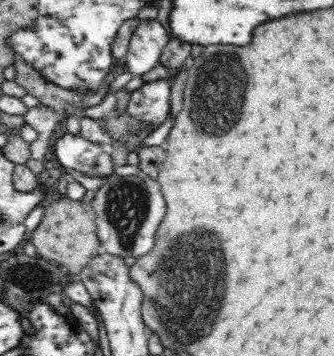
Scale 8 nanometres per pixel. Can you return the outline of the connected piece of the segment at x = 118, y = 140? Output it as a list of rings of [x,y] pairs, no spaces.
[[[114,107],[111,115],[98,119],[101,131],[113,138],[115,144],[121,144],[127,154],[144,149],[146,139],[155,131],[152,125],[133,116],[127,107]]]

